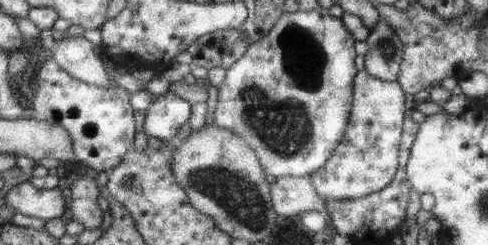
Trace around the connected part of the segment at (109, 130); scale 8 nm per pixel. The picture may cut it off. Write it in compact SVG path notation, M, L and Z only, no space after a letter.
M52 58L44 61L36 71L32 113L36 120L64 128L72 143L74 161L89 168L93 175L108 173L120 164L124 155L133 148L134 117L130 94L116 84L108 87L88 85L70 77Z

